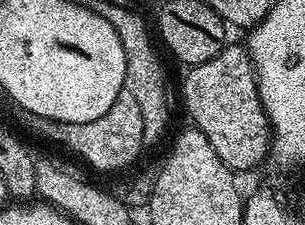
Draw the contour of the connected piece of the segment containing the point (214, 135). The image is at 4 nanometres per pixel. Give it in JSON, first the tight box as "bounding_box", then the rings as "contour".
{"bounding_box":[182,41,272,173],"contour":[[[234,41],[227,42],[226,46],[220,49],[220,53],[216,53],[216,57],[193,64],[187,71],[190,72],[182,79],[182,103],[190,114],[189,122],[197,127],[200,133],[204,133],[204,137],[208,137],[212,149],[216,149],[216,157],[220,157],[220,161],[224,161],[224,165],[228,165],[231,171],[241,173],[252,170],[266,154],[271,154],[272,128],[260,99],[258,78],[249,50],[243,44],[241,47]]]}

